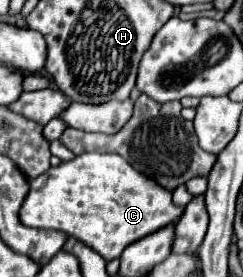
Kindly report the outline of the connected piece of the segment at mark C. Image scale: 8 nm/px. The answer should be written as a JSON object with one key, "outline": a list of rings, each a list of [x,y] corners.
{"outline":[[[83,153],[69,163],[61,163],[59,167],[51,167],[39,179],[31,179],[31,191],[21,207],[21,223],[27,227],[37,229],[57,229],[71,237],[77,237],[87,247],[97,251],[105,261],[119,259],[123,249],[167,225],[175,225],[181,215],[183,207],[175,205],[171,199],[169,189],[161,187],[153,179],[135,171],[121,155],[115,153]]]}

